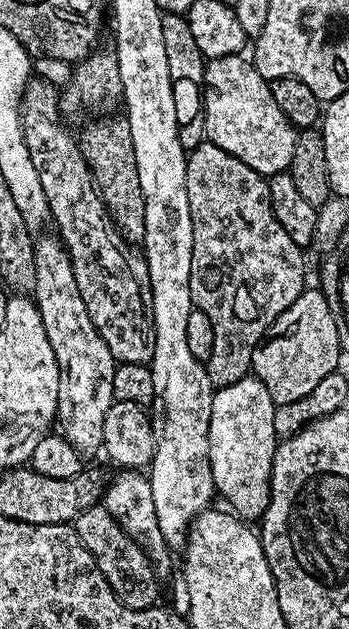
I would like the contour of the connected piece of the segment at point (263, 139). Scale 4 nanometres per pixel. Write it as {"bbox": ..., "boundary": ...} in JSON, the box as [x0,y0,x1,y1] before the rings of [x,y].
{"bbox":[203,54,297,177],"boundary":[[[238,54],[206,60],[203,69],[206,138],[213,145],[225,149],[225,153],[233,153],[233,157],[245,161],[245,165],[249,165],[249,169],[253,169],[258,175],[270,177],[290,168],[297,128],[287,120],[285,113],[281,113],[277,101],[273,101],[271,83],[263,79],[255,66],[248,60],[246,63],[243,58],[242,54]]]}

